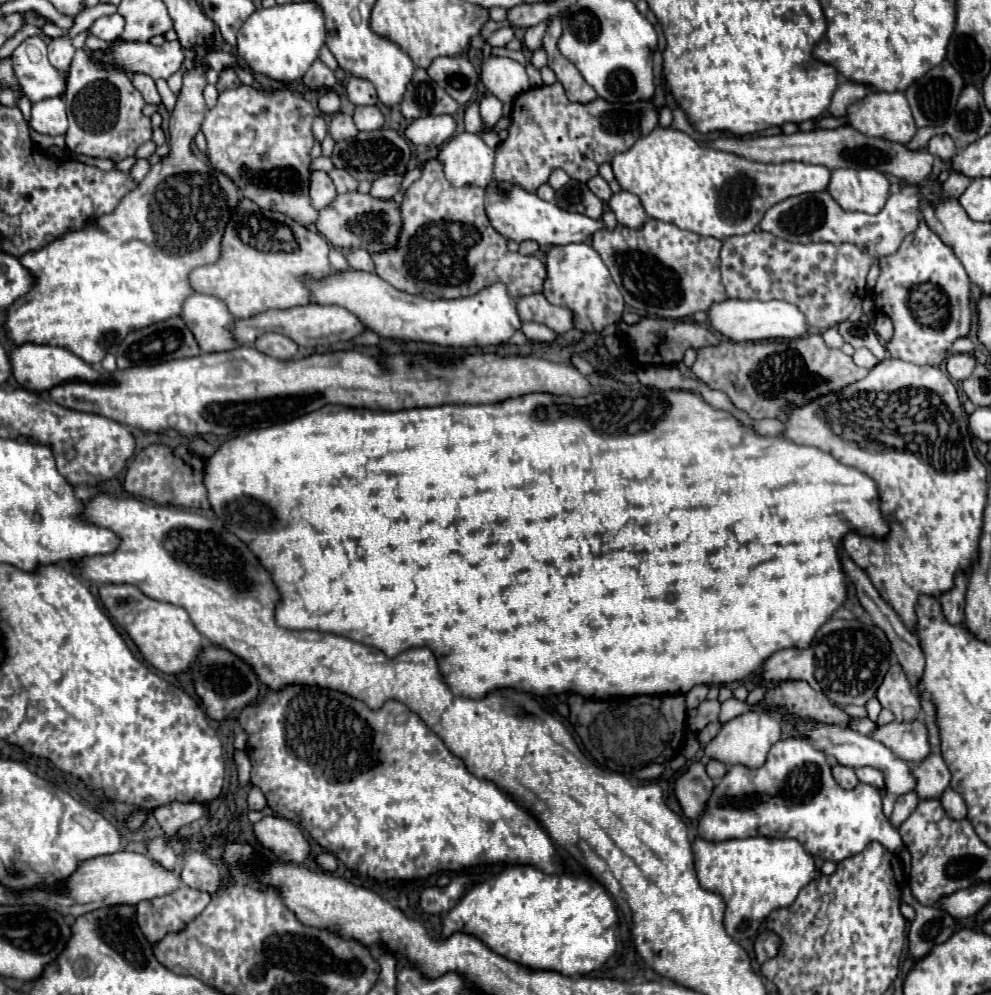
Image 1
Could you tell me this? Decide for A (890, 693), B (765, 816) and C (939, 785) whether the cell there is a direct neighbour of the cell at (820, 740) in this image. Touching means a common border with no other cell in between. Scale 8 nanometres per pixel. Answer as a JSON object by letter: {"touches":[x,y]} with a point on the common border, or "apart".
{"A":"apart","B":{"touches":[815,747]},"C":{"touches":[915,777]}}

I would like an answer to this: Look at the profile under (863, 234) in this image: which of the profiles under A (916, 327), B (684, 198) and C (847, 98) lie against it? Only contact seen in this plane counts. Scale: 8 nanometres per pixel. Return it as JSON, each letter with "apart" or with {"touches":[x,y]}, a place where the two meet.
{"A":{"touches":[901,242]},"B":{"touches":[792,196]},"C":"apart"}

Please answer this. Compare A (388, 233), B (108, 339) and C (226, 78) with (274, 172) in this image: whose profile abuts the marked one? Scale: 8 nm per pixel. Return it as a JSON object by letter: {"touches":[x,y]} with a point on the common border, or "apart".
{"A":{"touches":[317,218]},"B":{"touches":[224,175]},"C":{"touches":[229,89]}}

